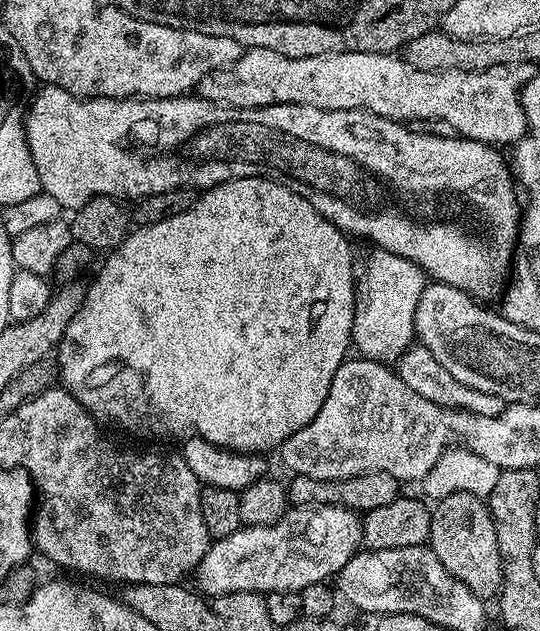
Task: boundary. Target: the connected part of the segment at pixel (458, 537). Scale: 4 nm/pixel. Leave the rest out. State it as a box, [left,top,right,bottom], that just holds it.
[428,491,504,600]

